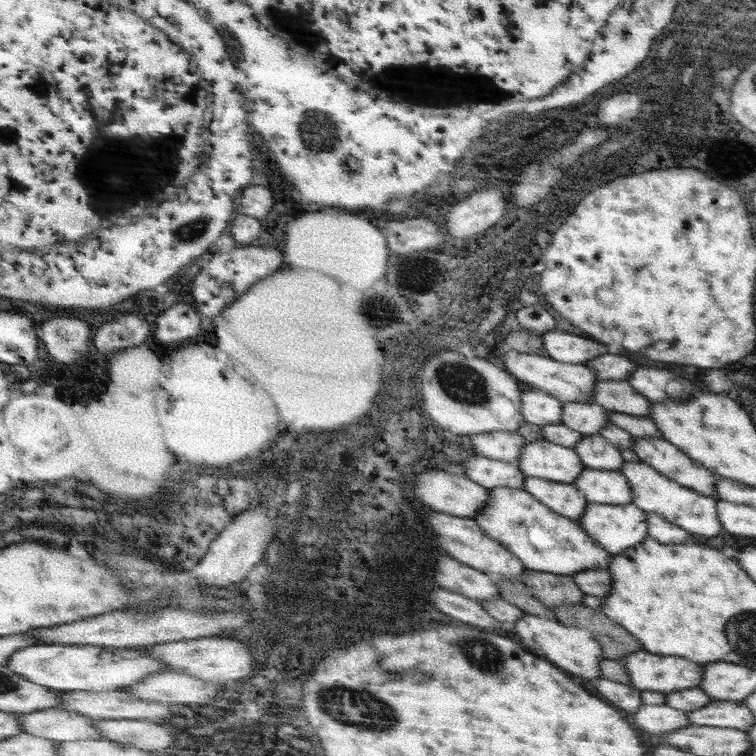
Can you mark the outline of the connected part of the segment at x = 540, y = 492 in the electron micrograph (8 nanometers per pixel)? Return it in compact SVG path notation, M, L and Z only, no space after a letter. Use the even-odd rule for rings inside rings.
M523 478L521 490L527 492L533 500L547 506L551 512L569 518L573 522L579 520L583 514L587 502L579 498L575 488L571 484L561 482L549 482L549 480L537 480L537 478Z

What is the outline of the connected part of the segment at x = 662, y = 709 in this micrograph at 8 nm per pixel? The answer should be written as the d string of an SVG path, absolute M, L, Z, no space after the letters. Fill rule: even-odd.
M641 704L635 712L631 712L629 722L637 724L643 732L661 736L667 730L677 730L689 726L687 714L681 710L673 710L661 704Z

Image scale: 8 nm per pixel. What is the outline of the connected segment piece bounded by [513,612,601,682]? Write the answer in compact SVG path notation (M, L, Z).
M523 612L521 618L513 624L513 632L519 636L519 644L533 656L539 656L541 660L547 660L549 664L557 666L563 672L569 672L571 676L581 676L587 678L589 682L593 678L599 678L599 668L597 662L601 660L601 648L595 644L593 636L589 634L589 630L581 630L581 628L569 628L559 624L557 620L549 620L549 618L539 618L533 614Z

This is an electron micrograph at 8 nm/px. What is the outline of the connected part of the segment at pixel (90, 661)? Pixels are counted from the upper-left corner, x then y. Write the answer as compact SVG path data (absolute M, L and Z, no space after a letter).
M35 644L17 650L7 668L21 678L47 686L53 692L119 692L127 686L141 682L141 678L161 672L161 662L145 656L143 650L133 648L103 648L103 646L45 646Z

